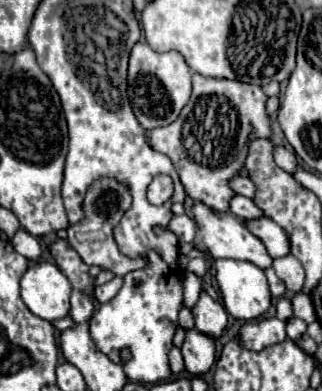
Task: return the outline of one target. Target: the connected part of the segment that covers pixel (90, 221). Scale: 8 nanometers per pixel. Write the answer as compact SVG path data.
M98 178L86 190L84 202L82 202L84 220L68 226L68 242L74 246L74 250L82 256L82 260L88 266L94 266L94 264L102 266L104 270L112 270L116 276L124 276L132 270L140 270L145 265L147 266L142 257L129 258L120 254L112 236L112 228L120 222L124 212L128 212L130 204L132 204L132 196L130 196L128 186L124 186L124 182L116 182L116 178Z

